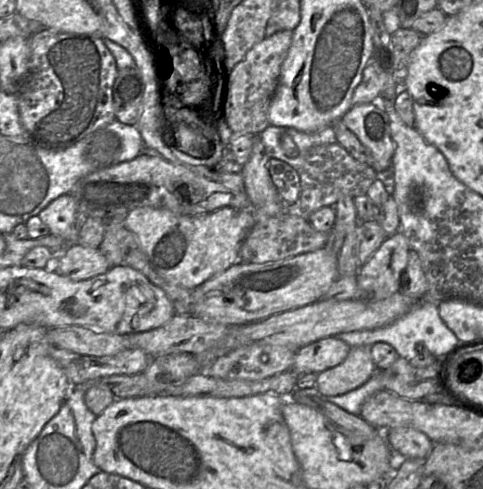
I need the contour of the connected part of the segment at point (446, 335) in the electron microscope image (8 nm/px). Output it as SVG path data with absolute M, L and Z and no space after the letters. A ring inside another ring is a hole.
M431 300L421 301L408 313L383 327L340 333L337 337L346 342L350 347L361 345L371 346L376 342L385 342L393 346L400 357L407 360L418 353L418 344L422 344L432 355L439 359L459 342L454 332L440 318L438 303Z

